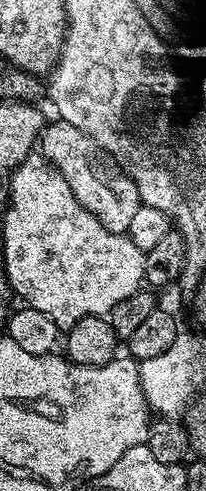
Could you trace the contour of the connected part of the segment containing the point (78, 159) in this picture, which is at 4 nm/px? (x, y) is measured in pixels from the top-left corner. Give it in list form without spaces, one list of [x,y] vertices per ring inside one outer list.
[[[55,120],[41,135],[41,153],[53,169],[65,176],[65,184],[73,188],[73,196],[77,196],[81,205],[93,212],[93,216],[97,216],[97,220],[101,220],[101,224],[105,224],[109,232],[126,234],[137,208],[141,205],[137,184],[133,184],[125,171],[105,161],[99,145],[88,134],[81,132],[81,128],[73,128],[73,124]]]

